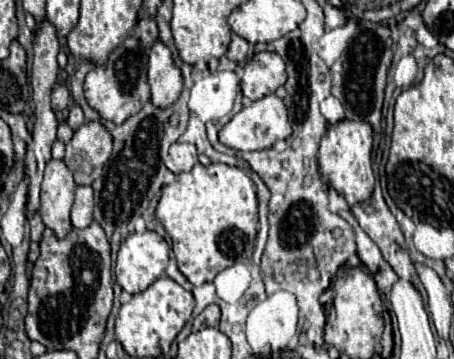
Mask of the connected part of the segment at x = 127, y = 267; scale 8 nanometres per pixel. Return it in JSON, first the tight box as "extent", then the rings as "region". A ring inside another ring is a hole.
{"extent":[115,231,169,293],"region":[[[155,231],[131,233],[119,247],[115,261],[117,283],[127,293],[145,291],[165,273],[169,263],[169,245]]]}

